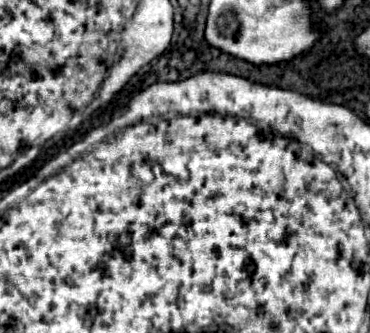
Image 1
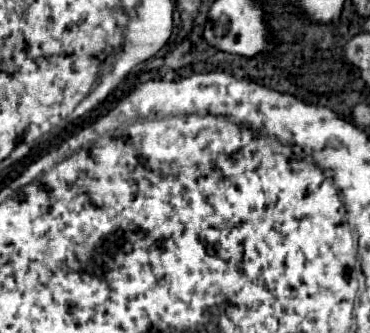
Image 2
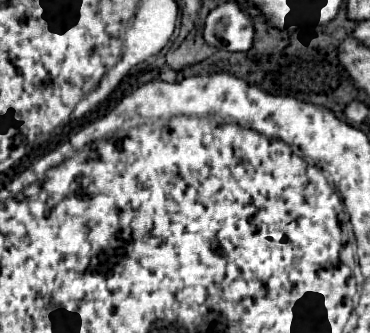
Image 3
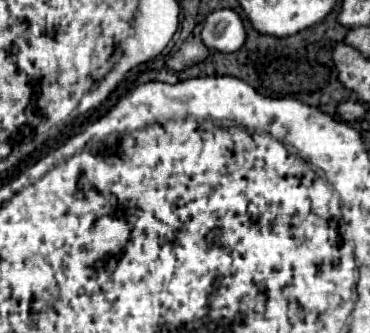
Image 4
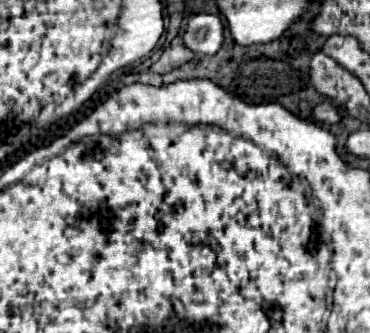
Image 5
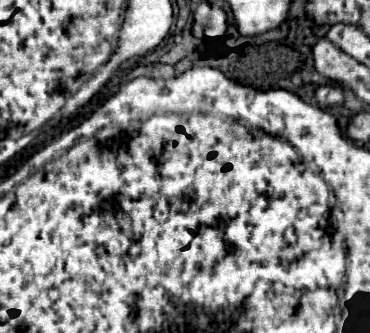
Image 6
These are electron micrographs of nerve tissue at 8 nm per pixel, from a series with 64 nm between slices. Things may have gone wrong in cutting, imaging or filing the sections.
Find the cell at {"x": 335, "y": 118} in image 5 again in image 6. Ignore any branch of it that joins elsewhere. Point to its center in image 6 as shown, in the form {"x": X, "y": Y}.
{"x": 326, "y": 94}

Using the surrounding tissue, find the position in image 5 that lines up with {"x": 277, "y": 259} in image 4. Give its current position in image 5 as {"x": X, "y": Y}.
{"x": 257, "y": 263}

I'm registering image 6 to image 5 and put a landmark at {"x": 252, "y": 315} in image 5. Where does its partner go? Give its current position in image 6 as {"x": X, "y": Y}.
{"x": 270, "y": 300}

